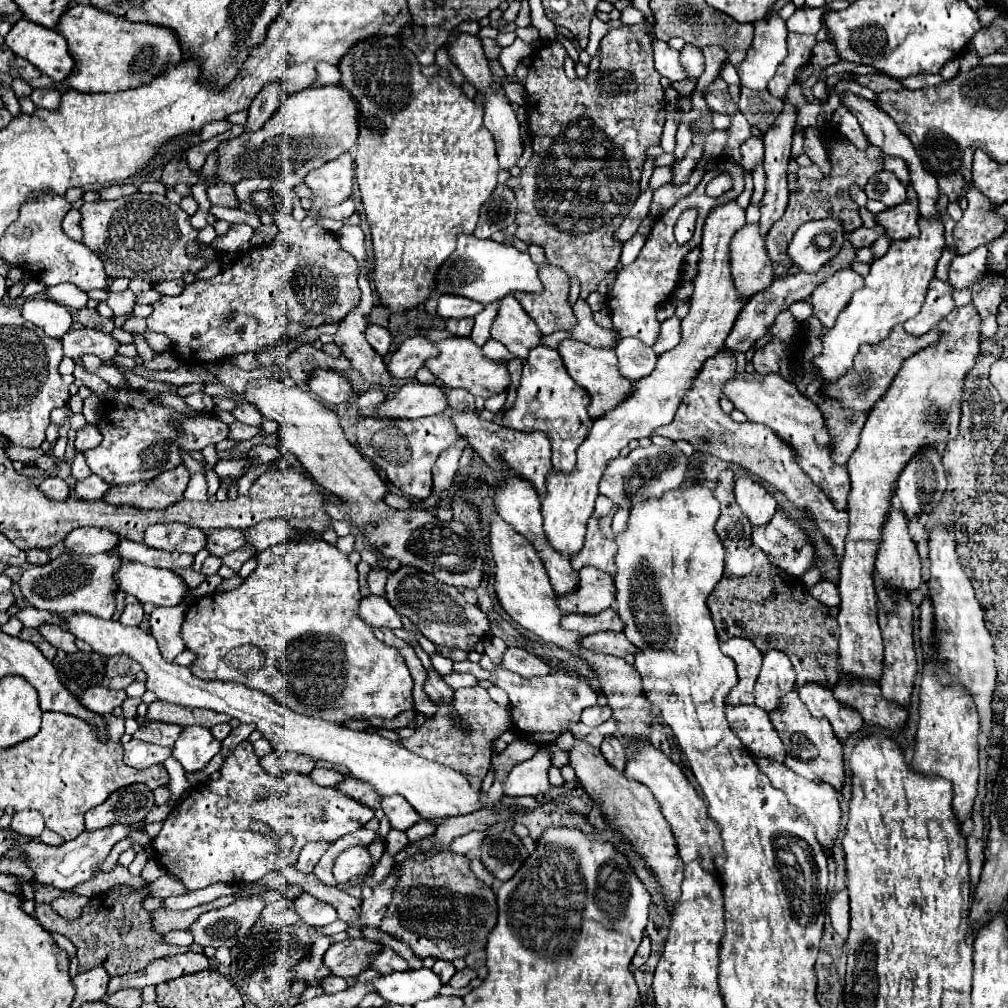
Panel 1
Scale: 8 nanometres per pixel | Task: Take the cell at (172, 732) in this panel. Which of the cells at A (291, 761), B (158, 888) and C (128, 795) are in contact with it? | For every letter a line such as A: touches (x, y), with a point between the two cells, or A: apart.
A: apart
B: apart
C: apart

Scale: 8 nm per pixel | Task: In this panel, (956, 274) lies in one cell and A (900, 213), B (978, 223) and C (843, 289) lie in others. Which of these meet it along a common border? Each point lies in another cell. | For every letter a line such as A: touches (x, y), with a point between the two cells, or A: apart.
A: apart
B: touches (971, 251)
C: apart

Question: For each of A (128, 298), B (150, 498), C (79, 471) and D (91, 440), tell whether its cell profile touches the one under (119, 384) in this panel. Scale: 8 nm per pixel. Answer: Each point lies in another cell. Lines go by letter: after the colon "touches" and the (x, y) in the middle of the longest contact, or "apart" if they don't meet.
A: apart
B: touches (149, 479)
C: touches (86, 462)
D: touches (99, 443)

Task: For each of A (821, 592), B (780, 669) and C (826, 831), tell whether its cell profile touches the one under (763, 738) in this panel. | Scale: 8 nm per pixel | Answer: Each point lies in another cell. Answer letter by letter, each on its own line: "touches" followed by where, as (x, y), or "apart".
A: apart
B: touches (762, 708)
C: touches (770, 759)

